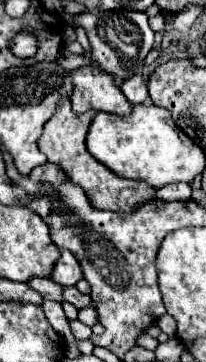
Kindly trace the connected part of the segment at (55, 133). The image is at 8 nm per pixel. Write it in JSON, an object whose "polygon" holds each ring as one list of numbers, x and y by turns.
{"polygon":[[60,98,60,106,56,108,56,114,52,114,52,118,44,124,44,134,38,142,38,146,46,154,48,162,56,162,74,184,82,186,82,190,86,192,86,196,90,198,90,202,96,208,116,210,120,216,124,216,124,214,132,212,136,206,140,206,142,202,156,198,156,188,148,186,148,182,144,182,144,180,124,180,124,178,116,176,114,172,110,172,96,158,92,158,92,154,86,150,84,140,86,140,86,132,88,132,88,126,90,126,94,114,96,112,92,112,92,110,84,112,84,114,74,114,70,110,70,100]]}

